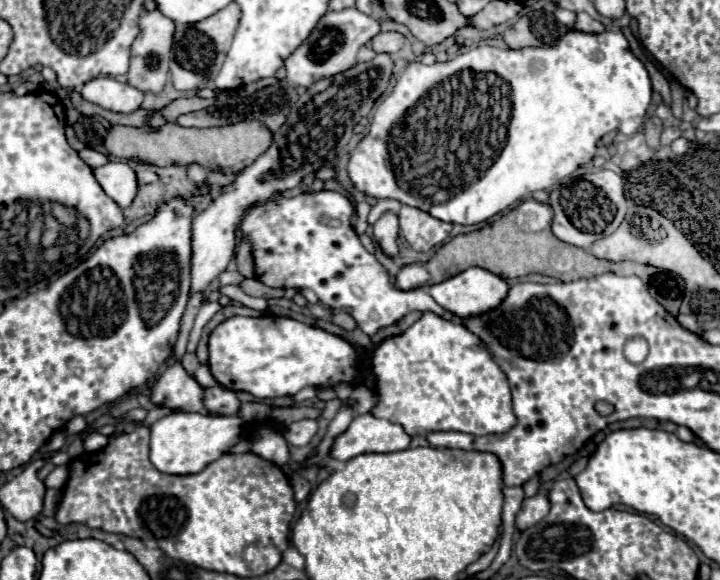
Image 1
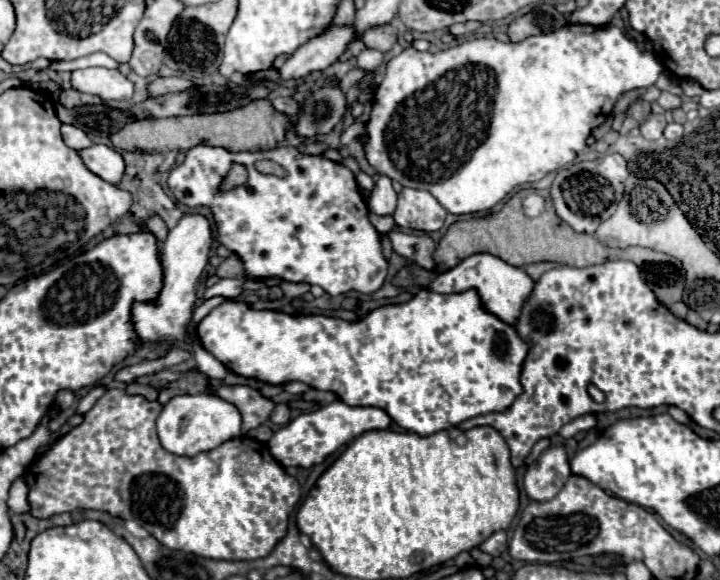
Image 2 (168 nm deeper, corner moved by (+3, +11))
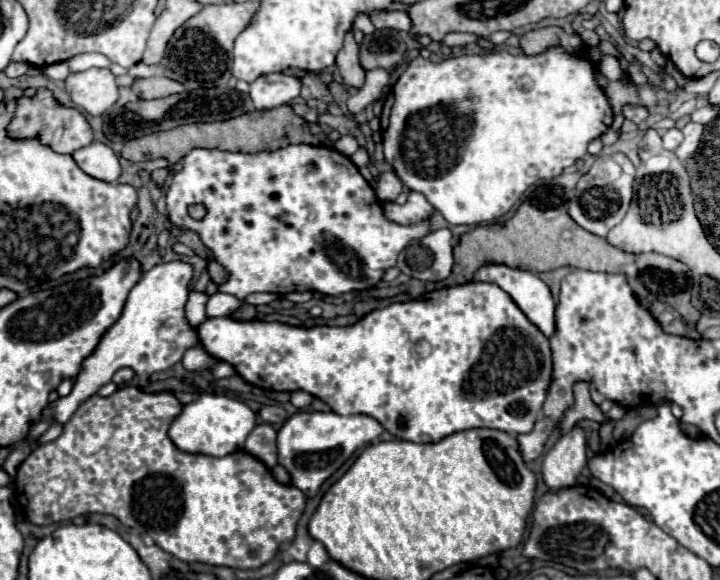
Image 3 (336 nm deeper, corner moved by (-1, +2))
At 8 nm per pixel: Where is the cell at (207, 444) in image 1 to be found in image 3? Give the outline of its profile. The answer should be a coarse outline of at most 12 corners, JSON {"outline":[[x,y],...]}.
{"outline":[[205,393],[169,427],[185,453],[225,457],[243,449],[255,413]]}

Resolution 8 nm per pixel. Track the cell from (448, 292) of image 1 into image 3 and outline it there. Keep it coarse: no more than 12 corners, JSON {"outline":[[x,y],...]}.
{"outline":[[483,265],[473,283],[499,285],[525,317],[553,335],[555,301],[531,271]]}

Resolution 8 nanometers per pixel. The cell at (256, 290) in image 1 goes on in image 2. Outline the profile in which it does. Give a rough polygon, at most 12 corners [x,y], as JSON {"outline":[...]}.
{"outline":[[225,258],[215,270],[219,278],[241,276],[241,260]]}

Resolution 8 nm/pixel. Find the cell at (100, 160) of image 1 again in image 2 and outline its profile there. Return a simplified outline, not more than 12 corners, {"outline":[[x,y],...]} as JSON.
{"outline":[[61,126],[63,142],[73,150],[93,144],[81,128]]}

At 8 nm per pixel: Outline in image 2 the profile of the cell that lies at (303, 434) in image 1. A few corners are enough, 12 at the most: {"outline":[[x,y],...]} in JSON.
{"outline":[[277,404],[271,422],[285,426],[291,420],[289,406]]}

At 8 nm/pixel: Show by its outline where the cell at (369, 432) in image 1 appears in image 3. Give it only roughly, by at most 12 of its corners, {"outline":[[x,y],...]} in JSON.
{"outline":[[295,413],[279,465],[313,497],[383,425],[369,415]]}

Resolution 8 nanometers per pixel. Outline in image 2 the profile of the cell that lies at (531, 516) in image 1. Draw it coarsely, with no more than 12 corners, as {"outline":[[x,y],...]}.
{"outline":[[563,444],[529,466],[523,484],[531,500],[561,490],[571,468]]}

